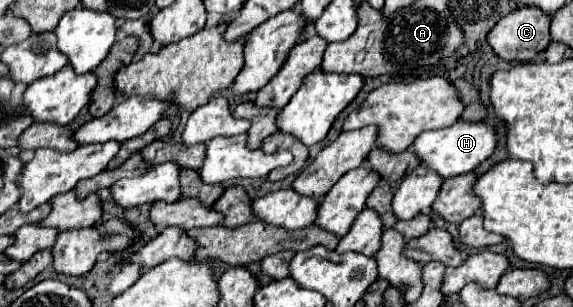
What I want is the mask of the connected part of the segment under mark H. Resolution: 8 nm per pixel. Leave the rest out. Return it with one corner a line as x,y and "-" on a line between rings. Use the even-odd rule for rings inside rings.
457,121
455,125
421,133
415,139
415,145
411,145
413,153
417,157
421,157
421,161
427,167
435,169
445,179
475,171
485,159
491,157
491,153
495,151
495,147
497,147
497,131
495,131
495,127
491,127
491,125
483,123
483,121
481,123

